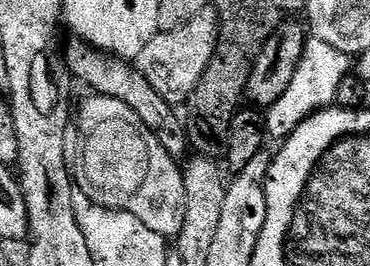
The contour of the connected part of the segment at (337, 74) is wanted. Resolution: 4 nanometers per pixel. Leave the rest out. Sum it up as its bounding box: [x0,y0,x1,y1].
[263,38,349,141]

